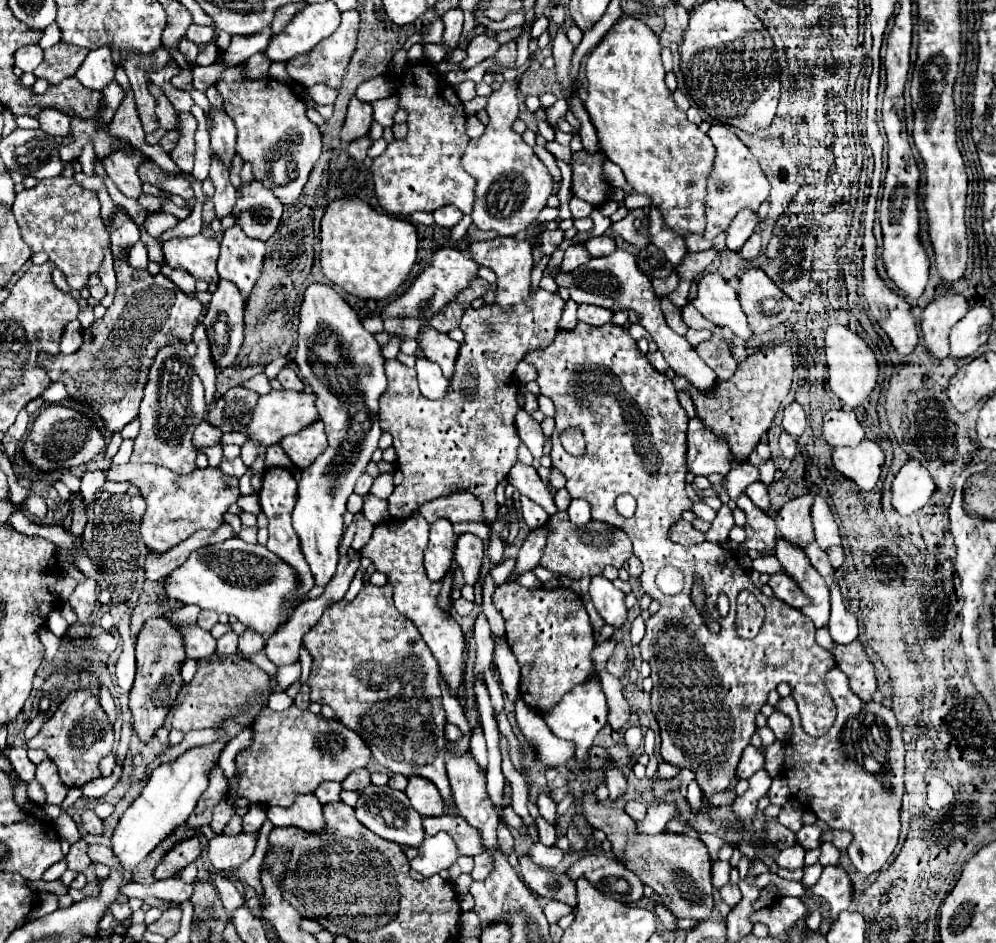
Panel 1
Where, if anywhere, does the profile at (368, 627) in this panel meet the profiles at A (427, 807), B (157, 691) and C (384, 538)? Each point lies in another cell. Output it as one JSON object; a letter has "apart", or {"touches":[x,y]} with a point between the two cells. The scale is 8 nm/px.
{"A":{"touches":[433,785]},"B":"apart","C":{"touches":[417,629]}}

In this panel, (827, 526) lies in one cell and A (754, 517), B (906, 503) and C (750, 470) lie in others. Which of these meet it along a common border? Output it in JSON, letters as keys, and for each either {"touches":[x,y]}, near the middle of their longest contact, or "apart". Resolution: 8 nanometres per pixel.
{"A":"apart","B":"apart","C":"apart"}

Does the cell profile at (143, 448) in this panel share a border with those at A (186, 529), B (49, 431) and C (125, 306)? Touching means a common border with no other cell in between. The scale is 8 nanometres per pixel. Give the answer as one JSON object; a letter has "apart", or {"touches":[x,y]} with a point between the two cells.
{"A":{"touches":[163,467]},"B":"apart","C":{"touches":[151,364]}}

